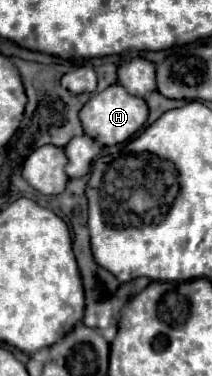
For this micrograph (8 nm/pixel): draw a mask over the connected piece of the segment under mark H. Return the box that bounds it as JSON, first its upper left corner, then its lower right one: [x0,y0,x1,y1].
[81,84,149,146]

